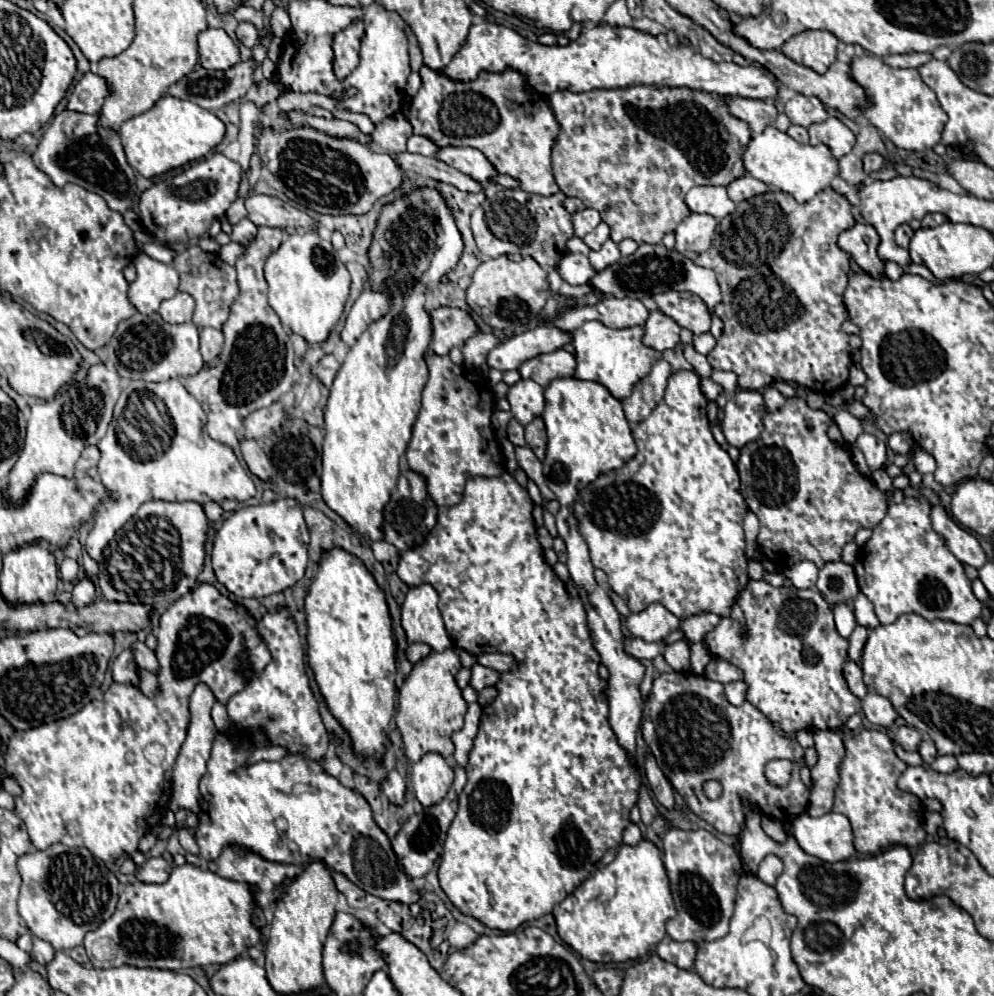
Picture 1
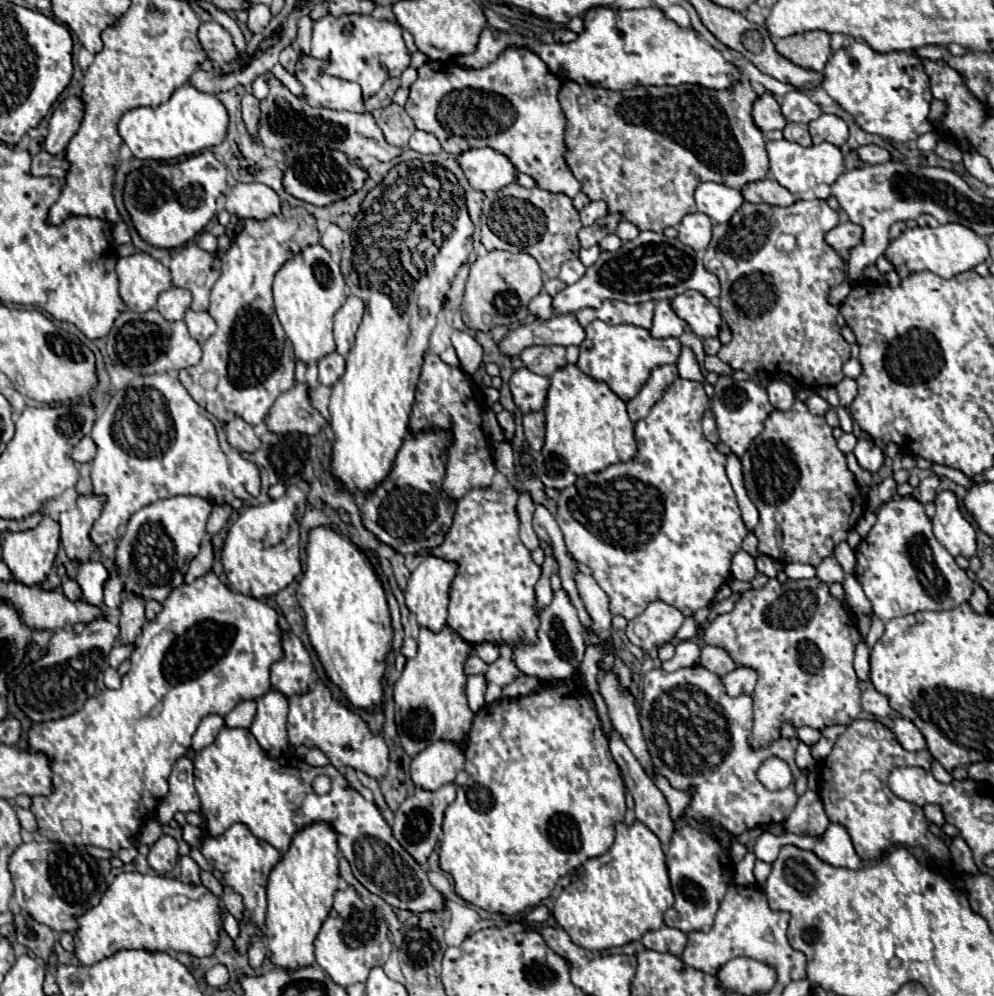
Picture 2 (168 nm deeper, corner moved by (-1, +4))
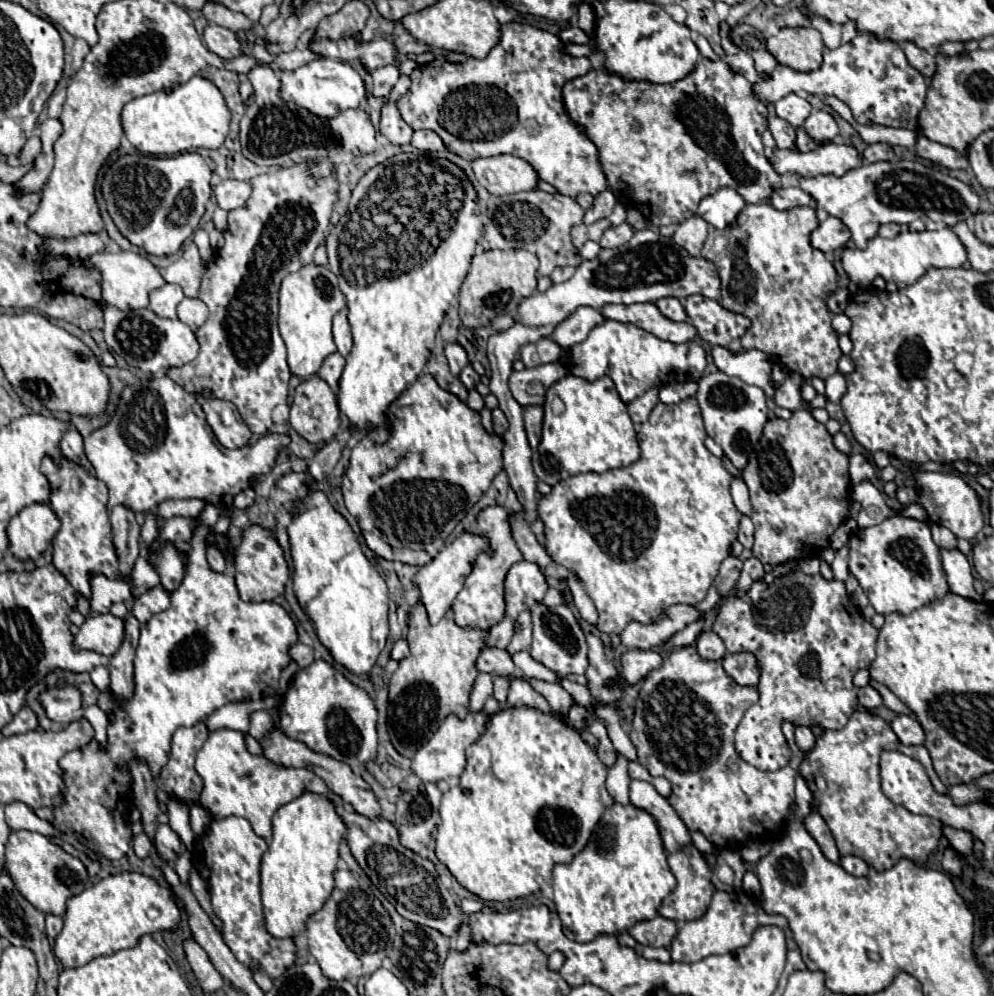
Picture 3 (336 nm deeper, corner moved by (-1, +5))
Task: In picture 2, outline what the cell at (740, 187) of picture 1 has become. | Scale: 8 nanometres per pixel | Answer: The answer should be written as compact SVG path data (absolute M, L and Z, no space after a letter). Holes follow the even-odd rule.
M769 176L757 182L749 182L741 190L741 194L747 202L767 202L775 206L787 206L797 200L787 188L783 188L777 180L771 180Z

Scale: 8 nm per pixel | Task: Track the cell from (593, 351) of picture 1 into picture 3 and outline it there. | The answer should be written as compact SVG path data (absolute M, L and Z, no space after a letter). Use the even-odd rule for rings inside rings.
M607 319L599 327L593 327L585 341L571 347L569 371L571 375L583 377L587 381L595 381L603 375L611 377L621 399L625 403L631 403L653 387L663 387L667 383L699 381L705 371L705 365L707 353L695 341L675 345L671 341L657 339L655 335L635 327L633 323L619 323Z

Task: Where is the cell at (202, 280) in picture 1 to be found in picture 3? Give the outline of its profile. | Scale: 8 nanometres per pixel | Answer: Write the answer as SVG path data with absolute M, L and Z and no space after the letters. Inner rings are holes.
M187 241L183 247L183 255L173 265L163 269L163 279L167 283L177 283L183 289L185 297L197 297L203 271L205 267L199 257L197 245L193 241Z

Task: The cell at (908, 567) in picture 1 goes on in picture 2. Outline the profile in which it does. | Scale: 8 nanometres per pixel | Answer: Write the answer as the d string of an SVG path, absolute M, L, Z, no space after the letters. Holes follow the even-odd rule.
M913 496L889 500L877 510L875 526L857 546L855 578L861 582L865 596L871 600L873 612L883 622L889 622L897 616L907 616L907 614L913 614L919 610L931 610L931 612L953 610L953 608L969 602L969 598L975 590L975 582L969 580L967 572L957 566L955 558L933 536L931 520L927 518L923 504L919 500L915 500Z

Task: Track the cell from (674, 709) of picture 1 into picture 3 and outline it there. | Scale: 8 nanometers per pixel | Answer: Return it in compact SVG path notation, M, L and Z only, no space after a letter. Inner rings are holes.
M681 647L663 657L663 665L651 671L639 691L635 703L635 719L631 725L631 741L637 749L639 763L651 773L651 777L665 777L671 781L671 795L667 797L669 805L677 811L677 815L685 821L691 831L701 831L717 849L741 849L747 841L777 841L789 819L789 809L795 799L795 777L797 765L803 759L803 751L799 749L797 761L797 743L793 739L793 725L785 721L782 731L787 737L787 743L793 751L791 763L779 771L759 771L745 763L733 745L735 729L743 717L743 711L755 703L757 689L737 685L725 671L721 661L701 659L697 649ZM733 757L739 763L739 771L731 773L725 769L725 761Z

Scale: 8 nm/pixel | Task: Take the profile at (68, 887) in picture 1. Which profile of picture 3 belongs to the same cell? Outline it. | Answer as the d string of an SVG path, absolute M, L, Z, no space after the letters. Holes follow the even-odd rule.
M11 831L9 841L5 845L5 859L7 859L7 873L13 877L19 893L39 911L63 915L65 903L71 895L77 895L91 883L85 865L65 853L59 845L55 845L49 837L33 831Z

